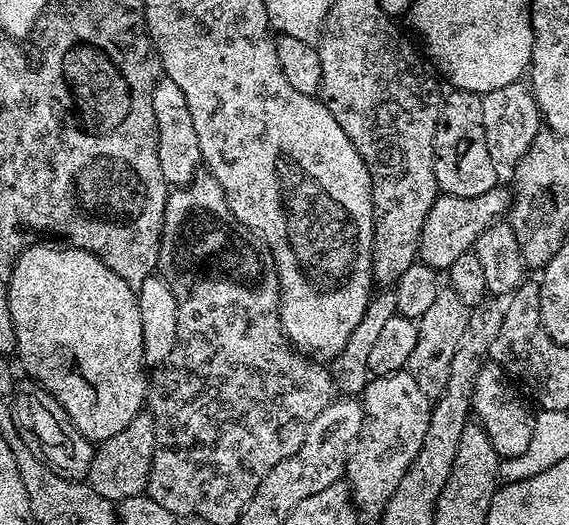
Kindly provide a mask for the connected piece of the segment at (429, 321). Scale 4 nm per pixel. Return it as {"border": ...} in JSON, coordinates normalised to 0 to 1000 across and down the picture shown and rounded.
{"border":[[[772,550],[766,573],[759,573],[759,583],[731,613],[731,665],[724,665],[724,680],[717,680],[712,705],[731,718],[731,733],[738,733],[738,741],[745,741],[745,749],[761,764],[784,749],[794,680],[801,680],[808,650],[815,650],[826,627],[826,587],[815,581],[815,573],[808,573],[808,566],[801,566],[798,554]]]}

